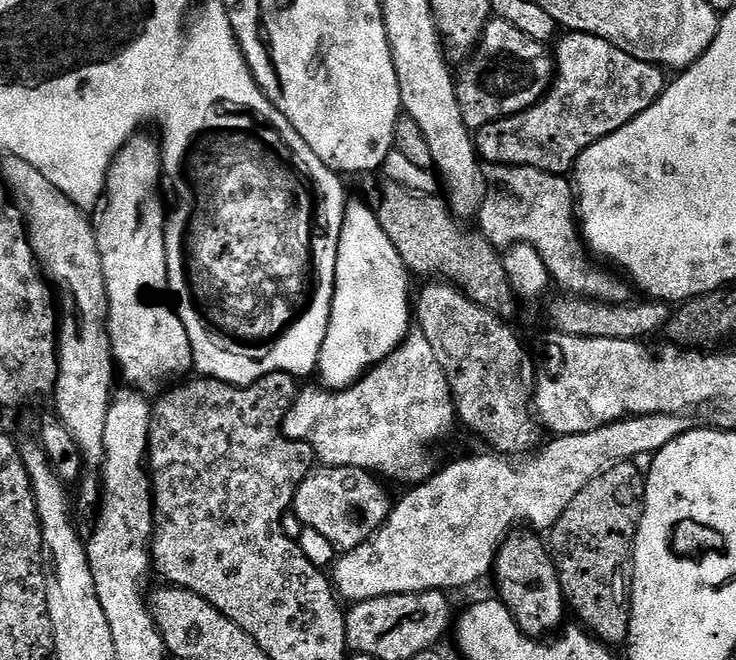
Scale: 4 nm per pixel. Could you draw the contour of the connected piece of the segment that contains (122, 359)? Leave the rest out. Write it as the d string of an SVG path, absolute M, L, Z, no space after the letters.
M137 134L128 140L112 159L108 181L99 205L100 213L94 216L98 254L102 258L102 274L108 291L108 337L112 343L112 359L115 367L124 375L128 386L156 384L183 372L192 372L192 347L186 326L175 307L164 301L168 287L168 246L166 235L166 200L160 197L162 181L162 148L145 134Z

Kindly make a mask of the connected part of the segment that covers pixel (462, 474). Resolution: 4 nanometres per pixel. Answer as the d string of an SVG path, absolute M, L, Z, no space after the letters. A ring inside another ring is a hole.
M670 414L630 416L627 420L616 420L613 424L607 424L598 430L590 430L586 434L556 436L552 438L552 441L550 441L548 445L545 443L539 450L533 451L523 458L509 458L503 454L491 454L492 456L468 456L465 460L456 460L453 464L446 465L441 472L433 471L423 482L409 487L412 489L410 489L401 500L397 499L395 503L393 503L392 512L388 516L388 520L385 524L380 527L370 539L366 542L362 542L362 546L358 546L354 550L343 553L343 555L337 559L336 563L333 564L330 569L332 587L337 597L344 602L373 600L379 596L397 596L398 594L406 594L407 592L439 592L441 590L449 590L448 588L468 588L471 584L478 583L491 568L493 571L494 565L498 560L500 546L503 544L505 538L513 531L514 526L527 526L532 530L541 530L540 528L550 530L558 522L558 518L562 518L566 506L570 506L570 502L574 502L574 498L578 498L578 494L582 494L582 490L586 490L586 486L590 486L590 482L594 482L594 478L601 476L609 466L624 461L636 462L639 461L639 456L648 458L660 452L669 442L677 440L683 432L687 432L693 427L692 418L693 417L688 414L681 414L679 416L671 416ZM432 494L440 494L440 520L436 520L436 518L430 514L430 512L432 512L432 506L438 504L436 500L432 500Z

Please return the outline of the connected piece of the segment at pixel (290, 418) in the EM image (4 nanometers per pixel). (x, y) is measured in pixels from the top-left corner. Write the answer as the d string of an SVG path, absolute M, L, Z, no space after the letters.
M419 330L409 331L381 364L369 368L349 388L336 391L323 386L315 387L301 387L297 391L292 409L284 419L283 430L289 440L301 440L303 444L309 444L313 457L321 465L330 468L366 468L373 474L385 472L396 480L423 481L430 472L428 444L442 439L458 424L456 402L446 382L446 374L442 374L442 366L426 342L426 334Z

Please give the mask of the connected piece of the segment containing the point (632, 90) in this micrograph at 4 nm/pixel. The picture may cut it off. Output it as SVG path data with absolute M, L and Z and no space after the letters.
M565 31L563 35L555 41L554 79L544 99L524 112L475 129L476 154L485 165L526 166L567 177L585 150L625 128L663 94L666 72L660 65L642 62L594 34Z

